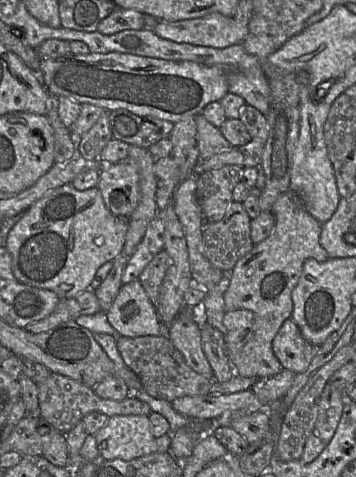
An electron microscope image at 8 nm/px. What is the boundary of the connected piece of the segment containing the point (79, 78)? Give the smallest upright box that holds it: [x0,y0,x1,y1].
[40,52,229,123]

